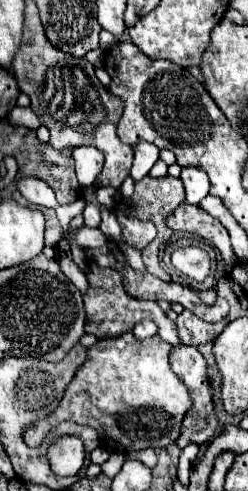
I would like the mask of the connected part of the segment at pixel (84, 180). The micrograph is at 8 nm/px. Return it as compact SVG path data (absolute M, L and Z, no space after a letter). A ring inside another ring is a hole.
M79 146L73 150L73 158L75 158L75 172L77 172L79 184L83 188L93 186L97 174L103 168L101 150L97 150L95 146Z

